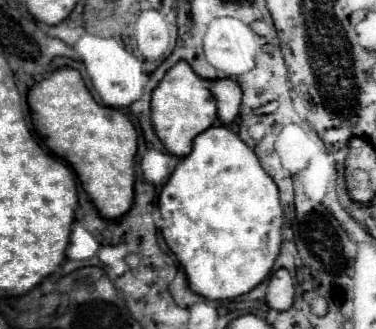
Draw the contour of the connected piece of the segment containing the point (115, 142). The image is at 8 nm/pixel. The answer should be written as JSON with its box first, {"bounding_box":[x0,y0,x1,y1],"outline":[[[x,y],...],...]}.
{"bounding_box":[28,67,138,219],"outline":[[[70,67],[54,69],[36,83],[28,91],[28,105],[38,137],[54,155],[72,165],[100,215],[106,219],[126,215],[134,201],[134,155],[138,149],[130,119],[118,109],[96,103],[82,75]]]}

